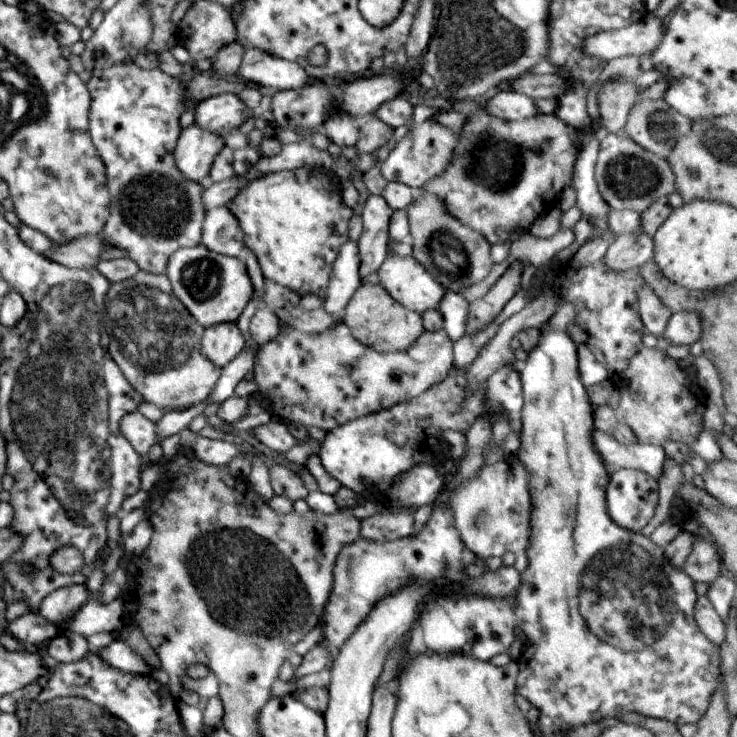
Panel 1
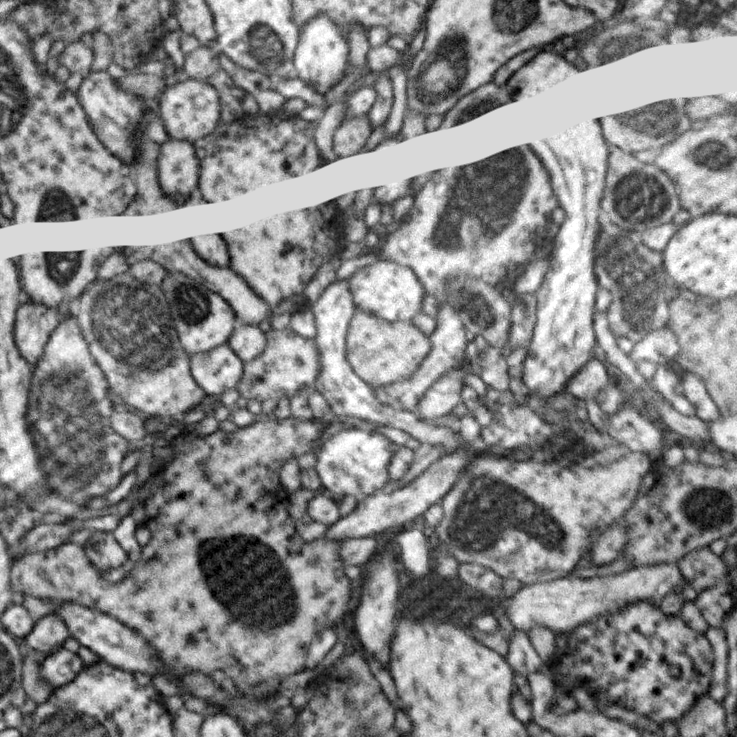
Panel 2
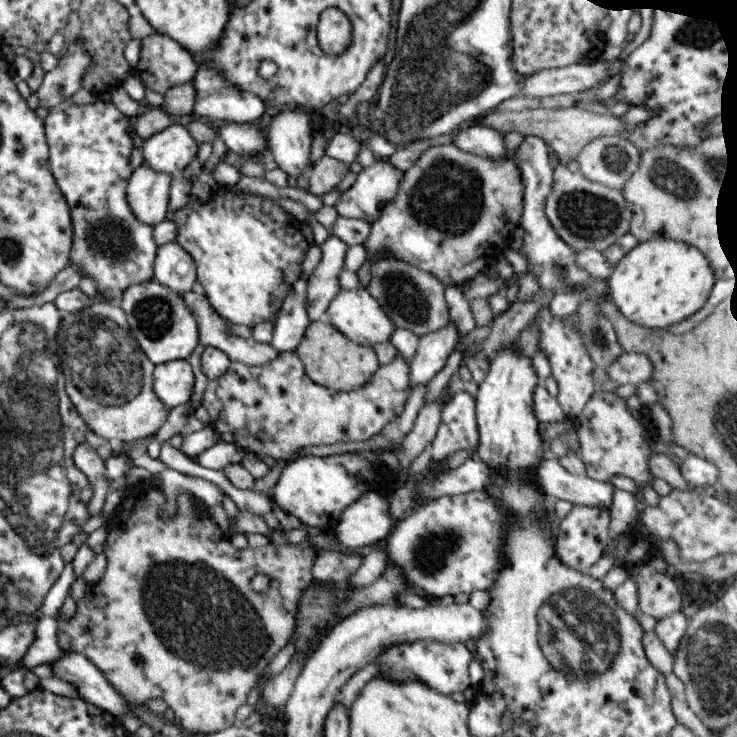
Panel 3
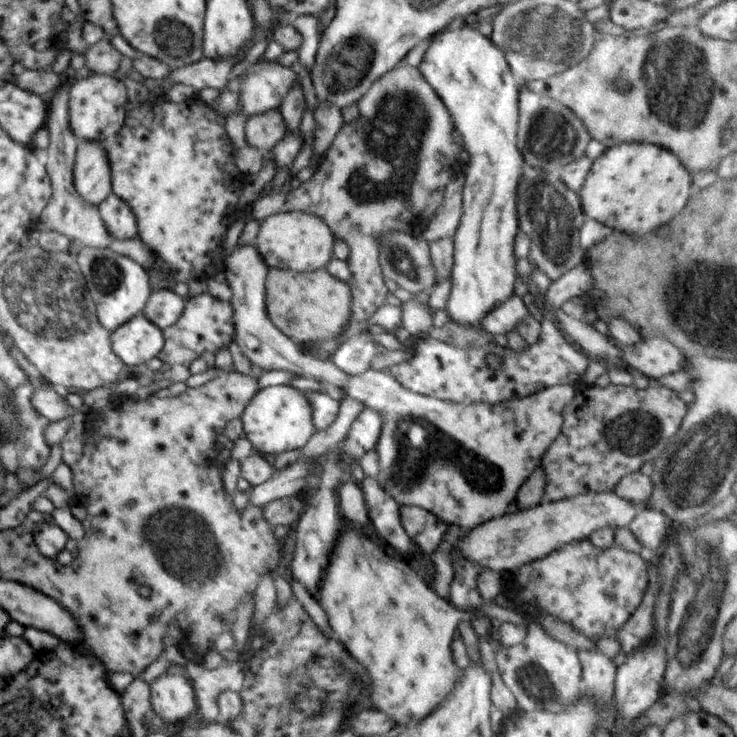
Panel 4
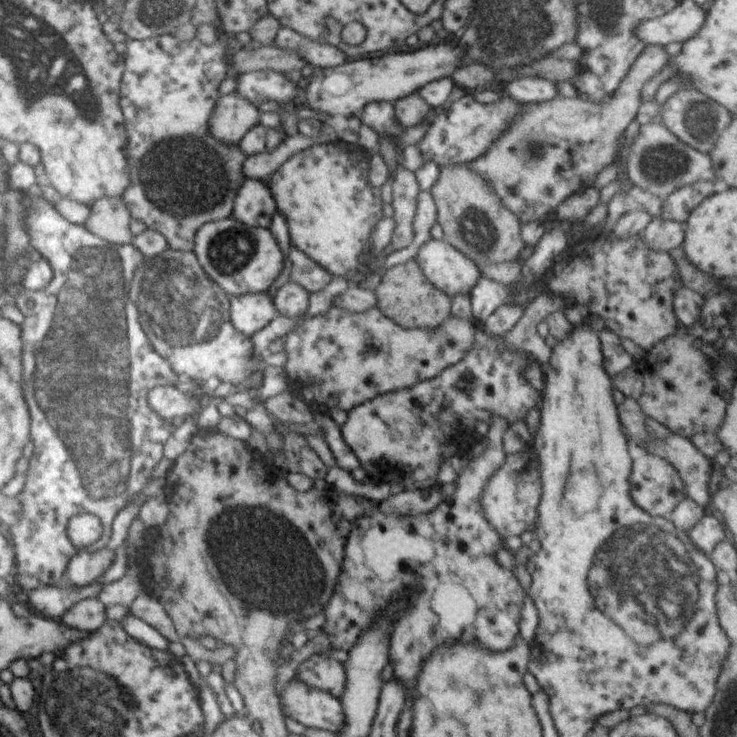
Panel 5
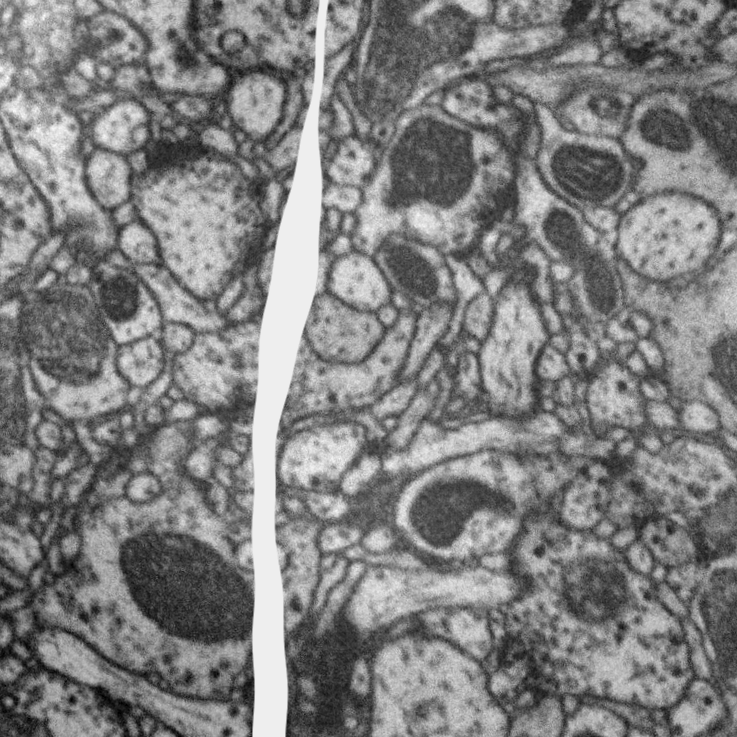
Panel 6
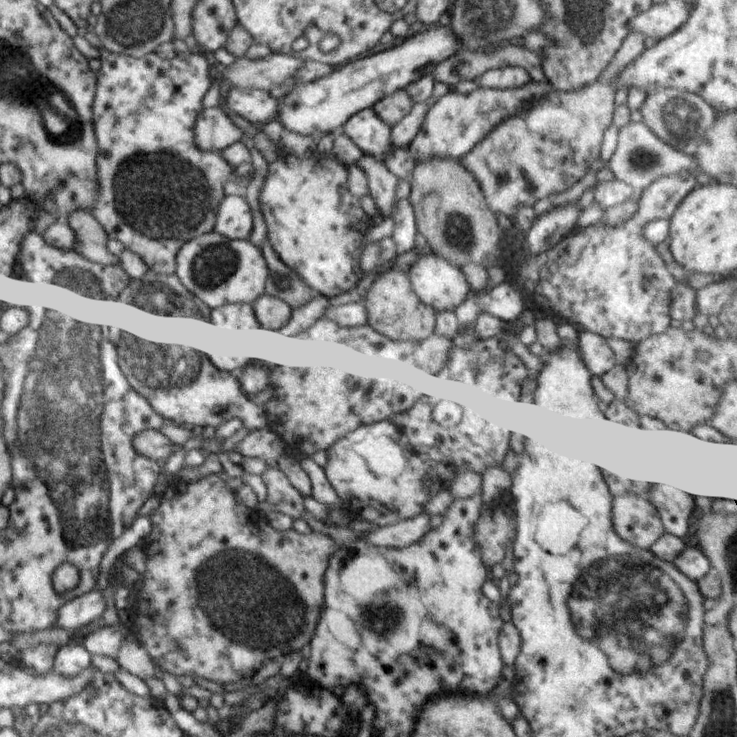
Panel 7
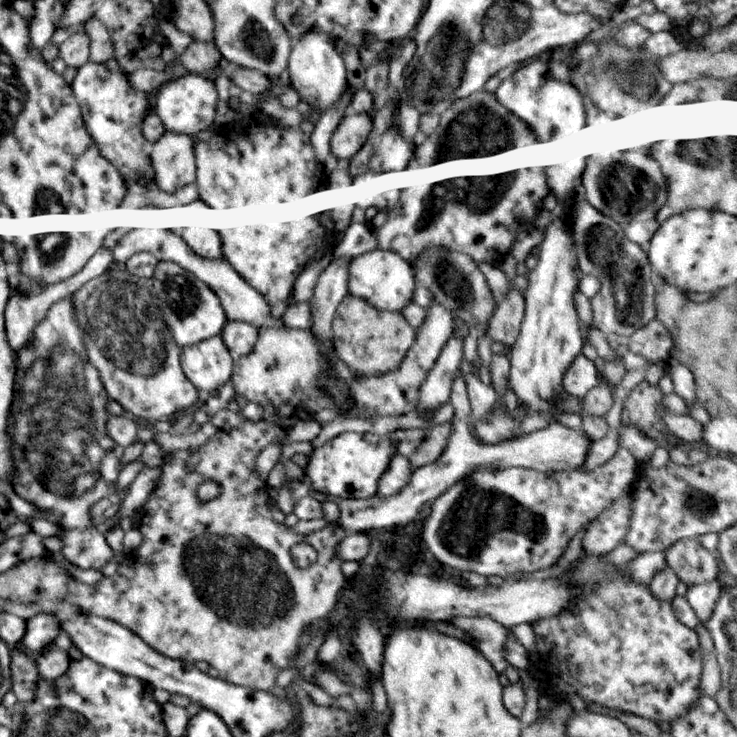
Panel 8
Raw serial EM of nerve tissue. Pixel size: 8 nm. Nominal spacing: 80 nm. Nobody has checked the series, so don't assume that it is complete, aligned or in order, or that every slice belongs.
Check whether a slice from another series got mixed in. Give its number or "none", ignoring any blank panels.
none

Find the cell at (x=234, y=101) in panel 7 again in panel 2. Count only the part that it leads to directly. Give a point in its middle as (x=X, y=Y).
(x=191, y=109)

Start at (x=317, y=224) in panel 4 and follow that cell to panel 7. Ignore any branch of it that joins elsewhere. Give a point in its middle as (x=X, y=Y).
(x=442, y=286)

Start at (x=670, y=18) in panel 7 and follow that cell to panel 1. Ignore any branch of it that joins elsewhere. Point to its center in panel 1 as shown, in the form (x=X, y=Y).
(x=642, y=38)

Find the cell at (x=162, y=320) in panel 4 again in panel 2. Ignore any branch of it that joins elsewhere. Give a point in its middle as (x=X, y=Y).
(x=249, y=342)

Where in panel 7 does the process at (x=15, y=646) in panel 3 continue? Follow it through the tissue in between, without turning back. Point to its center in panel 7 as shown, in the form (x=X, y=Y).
(x=79, y=613)

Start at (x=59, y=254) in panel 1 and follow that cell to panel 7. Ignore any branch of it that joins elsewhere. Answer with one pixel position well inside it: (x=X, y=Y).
(x=92, y=240)

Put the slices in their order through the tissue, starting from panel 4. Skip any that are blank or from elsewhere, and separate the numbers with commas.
4, 2, 8, 6, 3, 1, 5, 7

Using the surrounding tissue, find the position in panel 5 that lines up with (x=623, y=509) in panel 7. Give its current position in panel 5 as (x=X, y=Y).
(x=646, y=473)

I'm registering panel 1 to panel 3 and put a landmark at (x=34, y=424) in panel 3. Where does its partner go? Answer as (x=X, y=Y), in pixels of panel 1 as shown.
(x=76, y=389)

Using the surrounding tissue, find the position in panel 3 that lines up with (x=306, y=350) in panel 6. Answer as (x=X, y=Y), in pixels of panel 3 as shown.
(x=296, y=377)

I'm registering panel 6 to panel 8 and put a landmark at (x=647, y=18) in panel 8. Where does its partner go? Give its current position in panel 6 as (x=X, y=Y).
(x=601, y=31)

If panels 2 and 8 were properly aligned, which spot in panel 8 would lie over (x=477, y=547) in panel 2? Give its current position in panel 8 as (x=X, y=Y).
(x=462, y=548)

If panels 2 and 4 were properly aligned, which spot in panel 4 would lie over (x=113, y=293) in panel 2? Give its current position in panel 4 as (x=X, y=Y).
(x=33, y=270)

